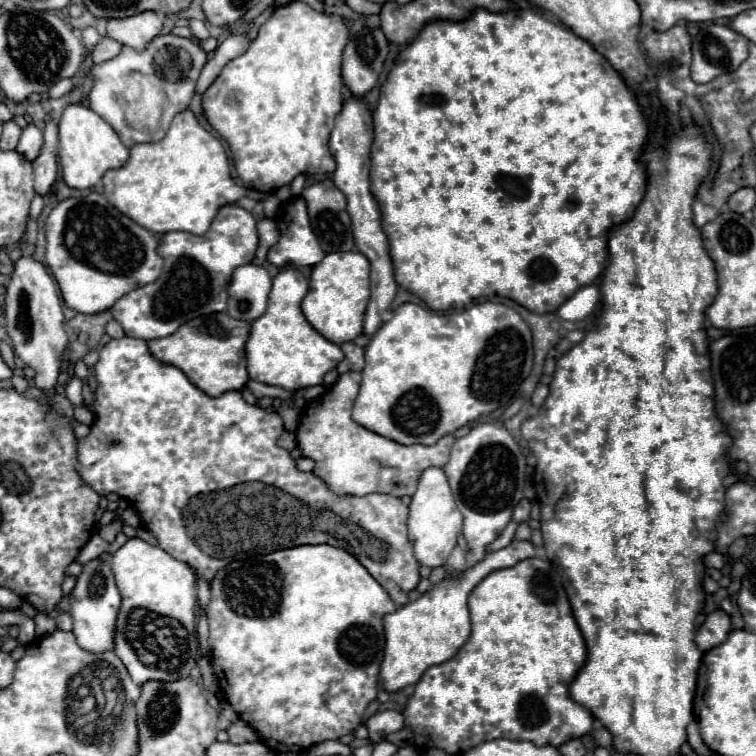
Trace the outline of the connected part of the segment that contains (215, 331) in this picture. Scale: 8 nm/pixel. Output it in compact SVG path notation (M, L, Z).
M213 313L205 317L191 319L183 323L173 335L149 341L151 353L181 371L211 397L219 397L227 391L239 391L247 383L247 361L245 361L245 341L249 337L251 325L247 321L237 321L227 313Z

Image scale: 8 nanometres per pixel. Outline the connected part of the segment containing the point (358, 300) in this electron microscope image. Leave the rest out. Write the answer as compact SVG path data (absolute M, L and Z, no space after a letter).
M359 251L329 253L313 267L309 293L305 295L301 309L307 321L329 341L341 345L353 341L363 331L363 315L369 303L369 261Z

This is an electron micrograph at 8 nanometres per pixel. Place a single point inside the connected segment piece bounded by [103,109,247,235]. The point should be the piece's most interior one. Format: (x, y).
(178, 184)

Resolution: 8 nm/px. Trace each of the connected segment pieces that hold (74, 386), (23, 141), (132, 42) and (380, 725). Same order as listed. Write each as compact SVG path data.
M71 375L65 391L67 391L67 399L71 403L77 403L77 405L83 405L83 397L81 397L81 389L83 389L83 381L77 379L77 375Z
M33 123L23 127L23 133L21 133L21 139L19 139L19 145L17 145L17 153L21 153L27 161L33 161L39 155L41 145L43 145L41 129Z
M147 11L137 13L135 17L123 17L123 19L109 19L107 21L107 35L121 45L129 45L133 49L143 49L153 37L159 35L163 27L163 13Z
M377 711L365 721L365 727L369 731L369 741L381 741L385 735L395 733L403 729L405 719L399 711Z

